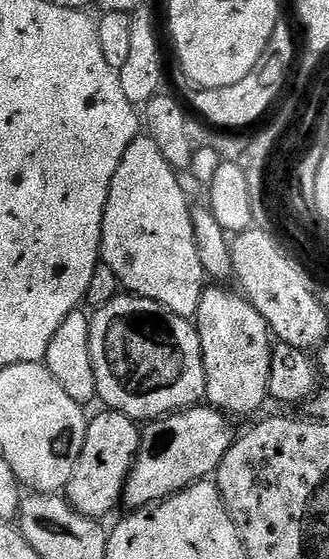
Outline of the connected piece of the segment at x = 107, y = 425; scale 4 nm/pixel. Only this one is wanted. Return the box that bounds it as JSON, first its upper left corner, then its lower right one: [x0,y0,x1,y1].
[64,409,142,520]

